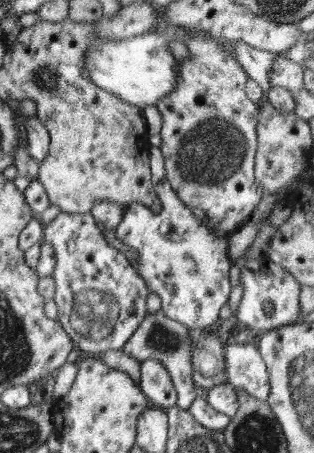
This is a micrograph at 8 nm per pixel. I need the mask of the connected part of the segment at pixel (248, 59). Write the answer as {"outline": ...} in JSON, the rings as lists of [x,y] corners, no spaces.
{"outline":[[[235,40],[232,42],[235,43],[235,55],[239,57],[239,65],[263,89],[264,97],[262,98],[262,106],[266,106],[269,104],[266,96],[271,87],[269,70],[273,68],[271,64],[275,62],[275,58],[280,54],[257,50],[251,44],[245,43],[245,41]]]}

